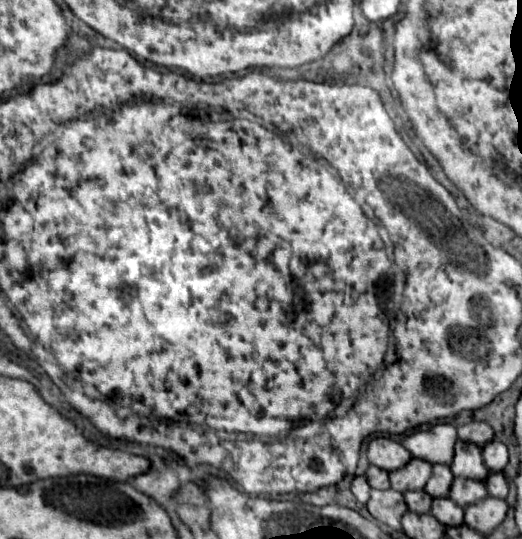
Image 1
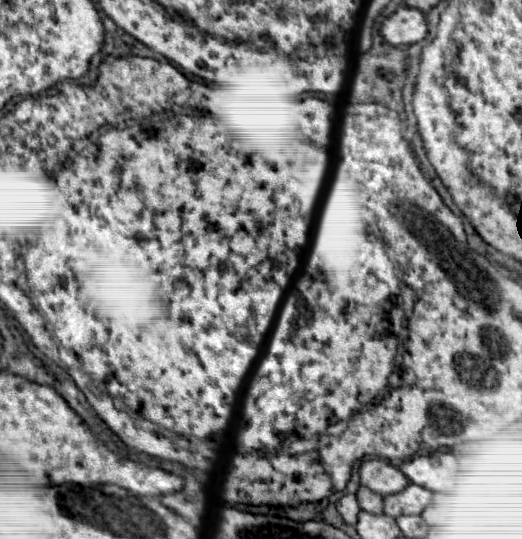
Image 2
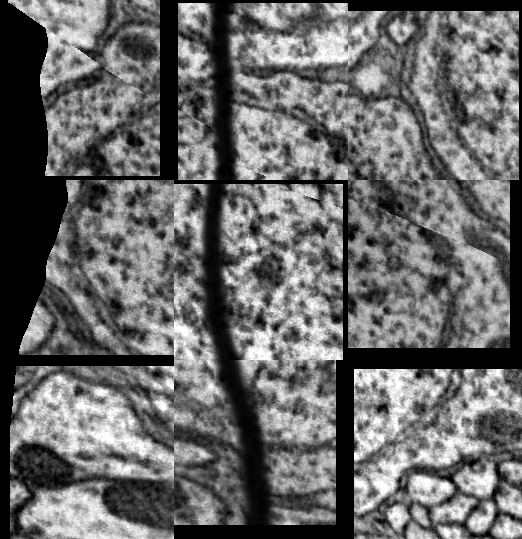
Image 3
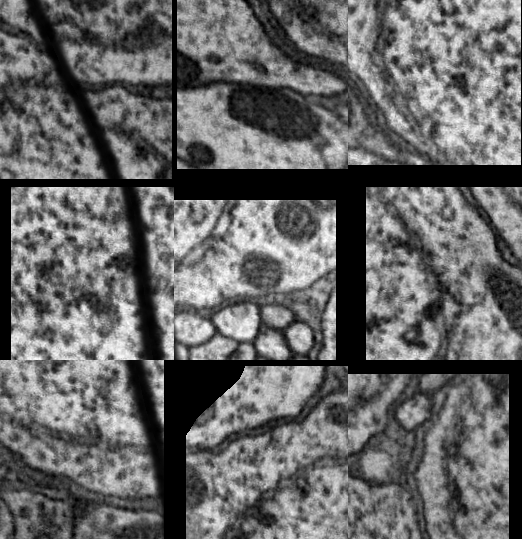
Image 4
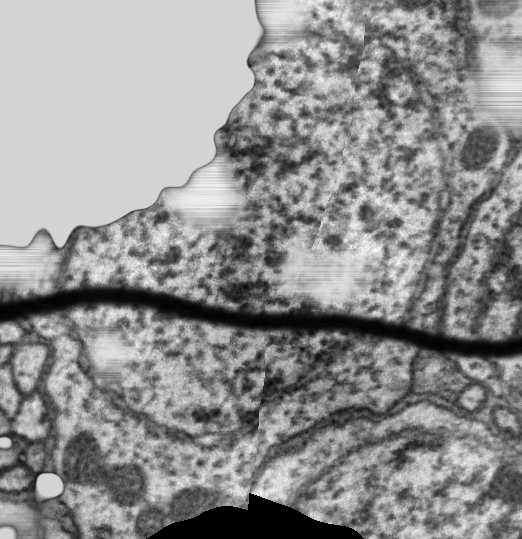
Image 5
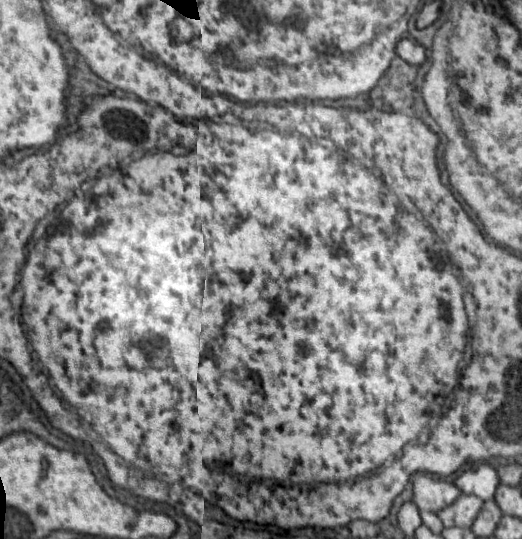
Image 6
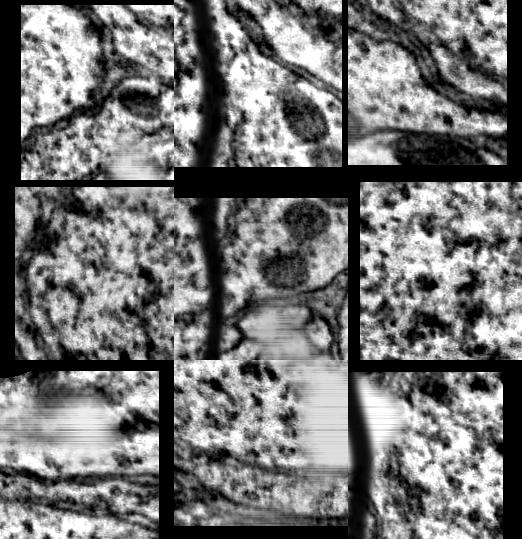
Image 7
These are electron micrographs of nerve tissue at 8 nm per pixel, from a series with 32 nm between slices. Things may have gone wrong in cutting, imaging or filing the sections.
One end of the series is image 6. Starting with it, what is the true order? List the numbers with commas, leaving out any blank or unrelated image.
6, 5, 7, 3, 4, 2, 1

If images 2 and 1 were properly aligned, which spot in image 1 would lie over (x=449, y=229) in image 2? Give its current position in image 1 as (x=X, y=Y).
(x=441, y=203)

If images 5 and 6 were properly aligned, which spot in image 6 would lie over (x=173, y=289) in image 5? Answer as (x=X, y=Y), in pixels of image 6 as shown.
(x=285, y=371)

